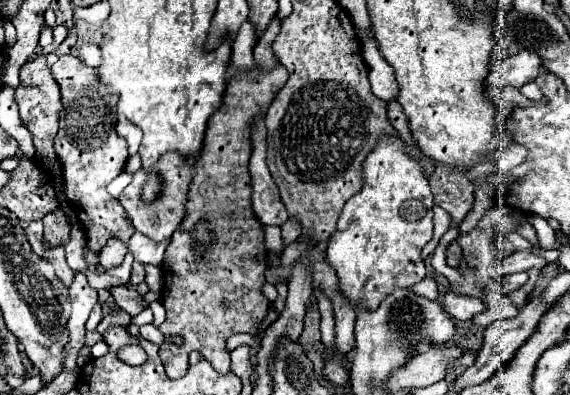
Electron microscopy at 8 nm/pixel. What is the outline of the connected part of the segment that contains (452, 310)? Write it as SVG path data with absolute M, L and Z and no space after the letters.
M453 288L445 294L443 298L443 310L455 318L455 320L461 320L461 322L467 322L471 320L473 316L481 314L487 310L487 304L479 298L473 298L473 296L463 296L463 294L457 294Z

